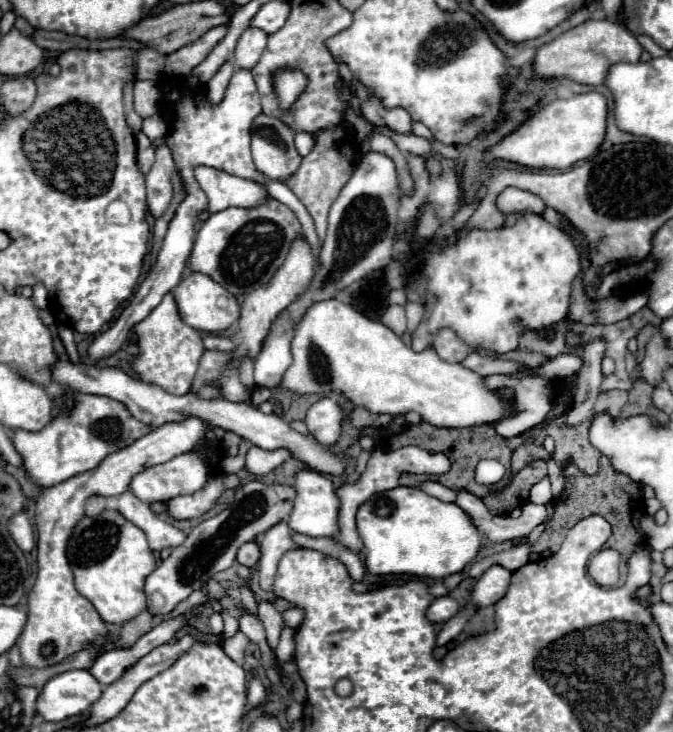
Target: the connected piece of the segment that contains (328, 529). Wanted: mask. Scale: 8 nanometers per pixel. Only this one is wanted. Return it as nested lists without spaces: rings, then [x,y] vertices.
[[[301,469],[295,473],[295,499],[293,499],[293,511],[289,515],[289,529],[311,535],[311,537],[333,537],[337,533],[337,511],[339,511],[339,499],[335,497],[333,483],[325,479],[321,473],[311,469]]]

